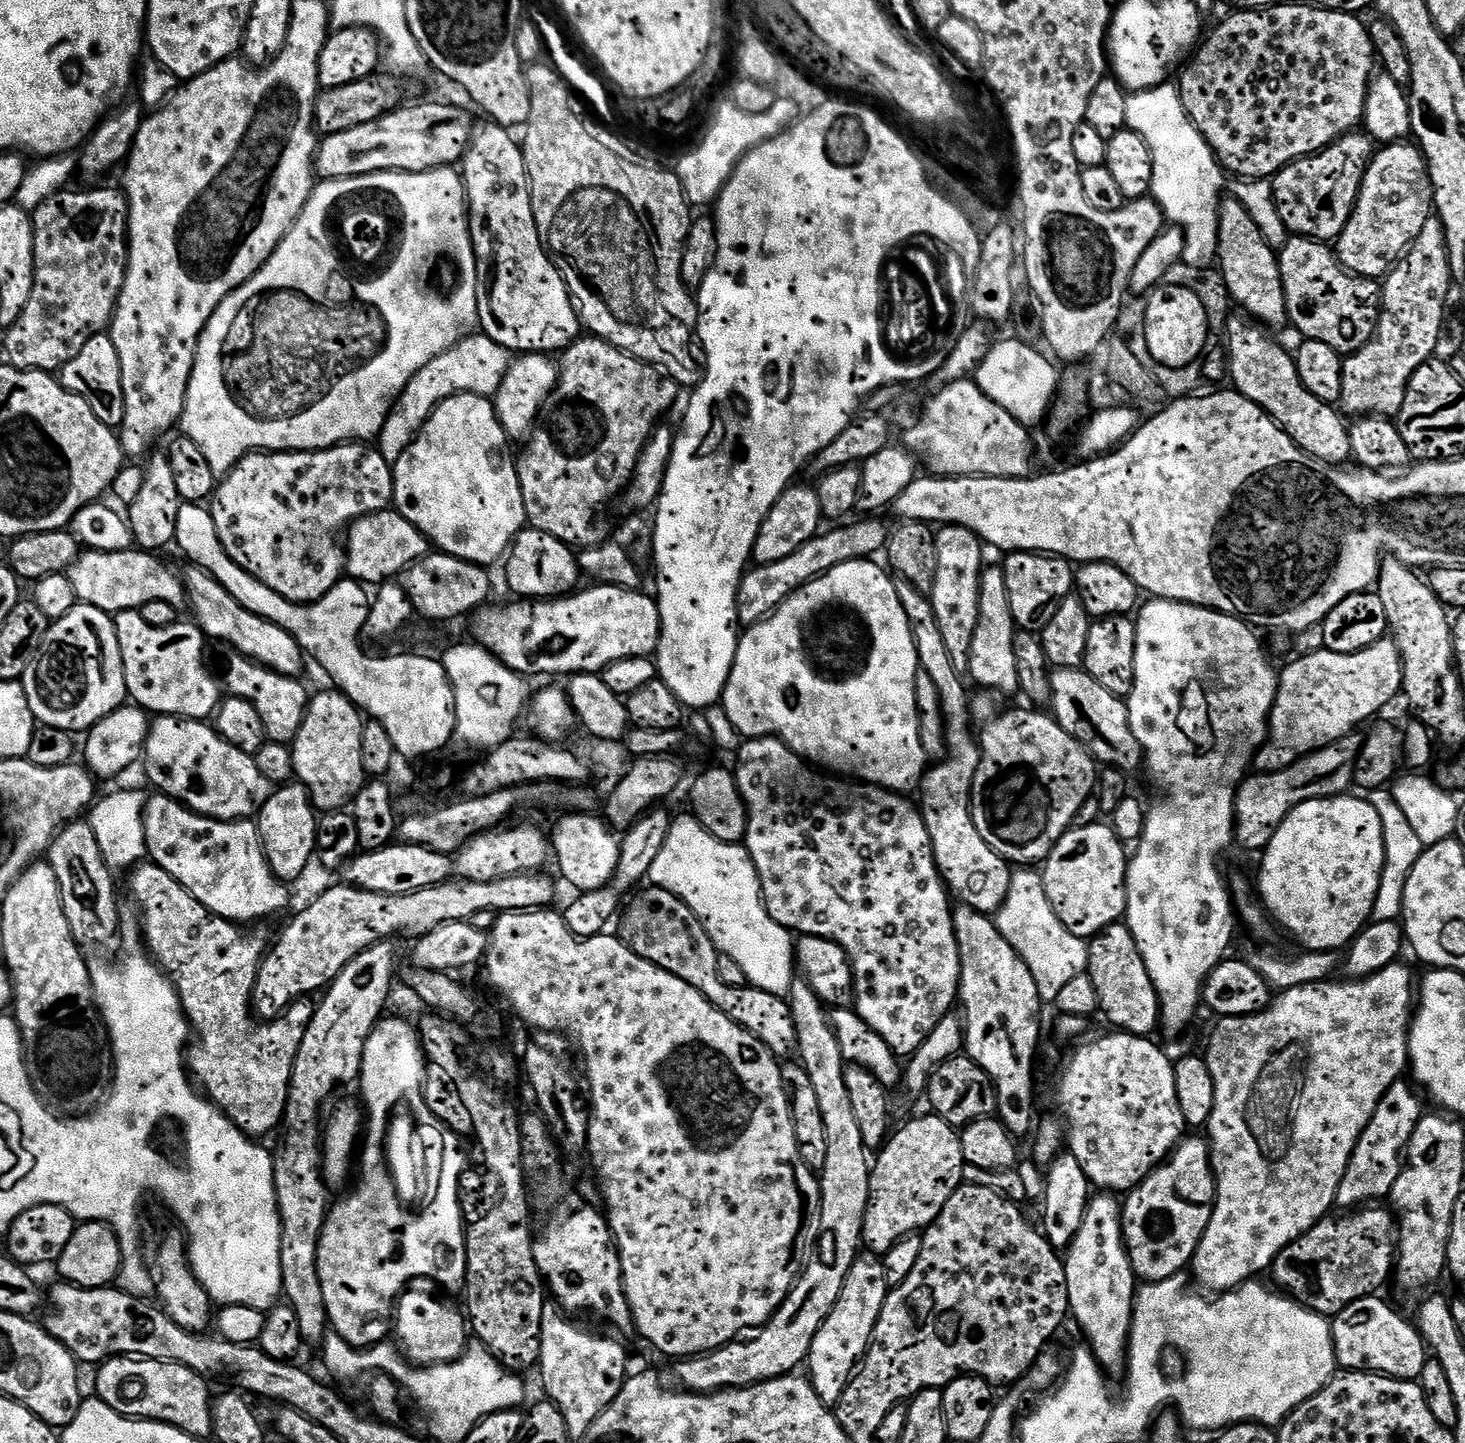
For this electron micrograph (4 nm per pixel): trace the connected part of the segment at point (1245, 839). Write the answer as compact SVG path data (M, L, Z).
M1363 735L1343 736L1338 742L1304 756L1288 768L1249 775L1236 790L1235 843L1259 853L1268 847L1270 838L1274 838L1278 826L1290 814L1290 810L1307 800L1320 800L1324 796L1347 793L1354 784L1352 775L1363 744Z

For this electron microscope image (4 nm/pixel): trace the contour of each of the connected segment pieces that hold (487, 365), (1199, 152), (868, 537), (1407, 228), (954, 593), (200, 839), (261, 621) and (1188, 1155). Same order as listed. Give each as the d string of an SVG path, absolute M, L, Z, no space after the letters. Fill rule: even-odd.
M469 334L463 337L452 348L446 349L442 354L430 358L410 382L406 382L406 390L394 402L386 422L382 426L378 437L378 447L382 458L395 466L398 458L409 448L416 435L424 429L425 422L430 414L442 401L463 392L473 392L479 396L495 397L502 386L502 378L506 374L510 363L508 349L498 346L489 336L483 334Z
M1165 82L1145 92L1133 92L1126 100L1126 125L1150 146L1154 162L1151 199L1164 212L1169 225L1184 232L1185 264L1196 268L1209 267L1217 259L1218 218L1224 188L1225 169L1212 152L1211 146L1190 122L1182 106L1179 87Z
M864 518L861 524L848 524L836 526L833 532L825 531L810 538L790 558L781 558L778 562L769 564L756 564L745 571L740 579L738 594L736 595L736 619L741 625L751 626L759 624L761 620L772 615L780 604L790 594L794 594L804 584L809 584L823 572L829 572L834 566L842 566L846 562L857 558L875 557L875 552L885 551L890 535L889 525L884 525L880 518ZM844 527L845 528L840 528ZM825 535L825 536L824 536Z
M1415 143L1383 145L1364 171L1356 204L1342 234L1334 242L1340 266L1353 276L1387 276L1433 216L1432 189L1428 163Z
M957 524L941 527L936 532L936 553L938 570L934 574L934 586L930 599L934 606L934 618L938 618L938 630L946 641L946 651L954 662L954 670L961 674L968 671L970 642L974 642L974 630L978 626L978 594L980 573L986 567L985 545L979 536Z
M163 794L152 795L156 796L151 797L149 795L144 802L144 833L146 834L146 846L148 847L147 855L150 857L151 863L158 865L162 870L166 870L166 874L174 877L191 896L198 898L198 902L202 902L202 906L206 906L206 910L210 910L215 916L222 917L223 920L245 922L244 920L264 920L267 916L272 916L275 912L280 912L287 906L289 885L277 880L275 874L270 870L270 866L264 857L264 847L260 841L260 829L252 820L215 820L209 816L198 814L180 801L171 800L170 797Z
M188 566L188 569L182 572L182 579L187 603L190 608L192 604L192 612L196 615L195 623L209 641L221 640L224 646L248 657L249 661L263 664L283 676L296 678L301 675L300 644L290 633L282 630L282 626L266 622L266 618L258 618L258 614L250 614L250 610L238 606L238 602L234 602L234 598L230 598L230 594L222 590L222 586L214 577L198 567Z
M1204 1138L1188 1139L1181 1139L1176 1149L1172 1151L1172 1155L1122 1200L1120 1221L1124 1245L1137 1281L1144 1284L1162 1282L1171 1276L1181 1275L1191 1265L1198 1250L1198 1242L1202 1234L1206 1234L1206 1226L1210 1226L1210 1214L1216 1205L1216 1178L1212 1174L1210 1145Z

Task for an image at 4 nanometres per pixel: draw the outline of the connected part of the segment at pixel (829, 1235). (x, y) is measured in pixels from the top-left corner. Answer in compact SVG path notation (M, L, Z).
M803 978L793 979L788 1008L796 1027L799 1063L803 1064L806 1074L810 1074L814 1095L818 1097L818 1110L822 1110L822 1122L826 1122L826 1166L818 1176L820 1215L814 1247L807 1253L796 1285L767 1324L753 1335L756 1336L753 1340L726 1344L713 1352L684 1358L677 1363L680 1365L676 1368L676 1376L689 1392L711 1394L721 1388L745 1388L795 1373L799 1369L796 1367L807 1361L810 1346L822 1322L826 1322L835 1308L850 1266L858 1259L856 1251L862 1248L862 1226L870 1194L870 1152L864 1147L854 1109L850 1106L844 1077L846 1061L842 1050L838 1050L838 1038L832 1032L829 1009Z

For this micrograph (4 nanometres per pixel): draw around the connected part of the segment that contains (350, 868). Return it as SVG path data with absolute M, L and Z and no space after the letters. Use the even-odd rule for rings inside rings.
M393 842L387 848L373 852L361 851L352 857L342 869L342 880L354 888L370 890L376 894L410 894L426 890L435 884L447 884L454 876L454 860L441 852L426 846L414 846L403 842Z

